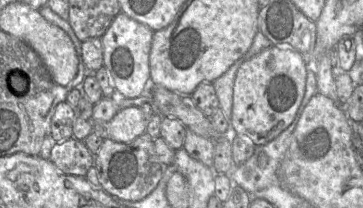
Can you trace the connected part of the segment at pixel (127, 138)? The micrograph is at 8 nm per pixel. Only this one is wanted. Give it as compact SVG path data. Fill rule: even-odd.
M121 107L108 122L109 138L120 143L131 142L145 133L147 123L140 107Z

